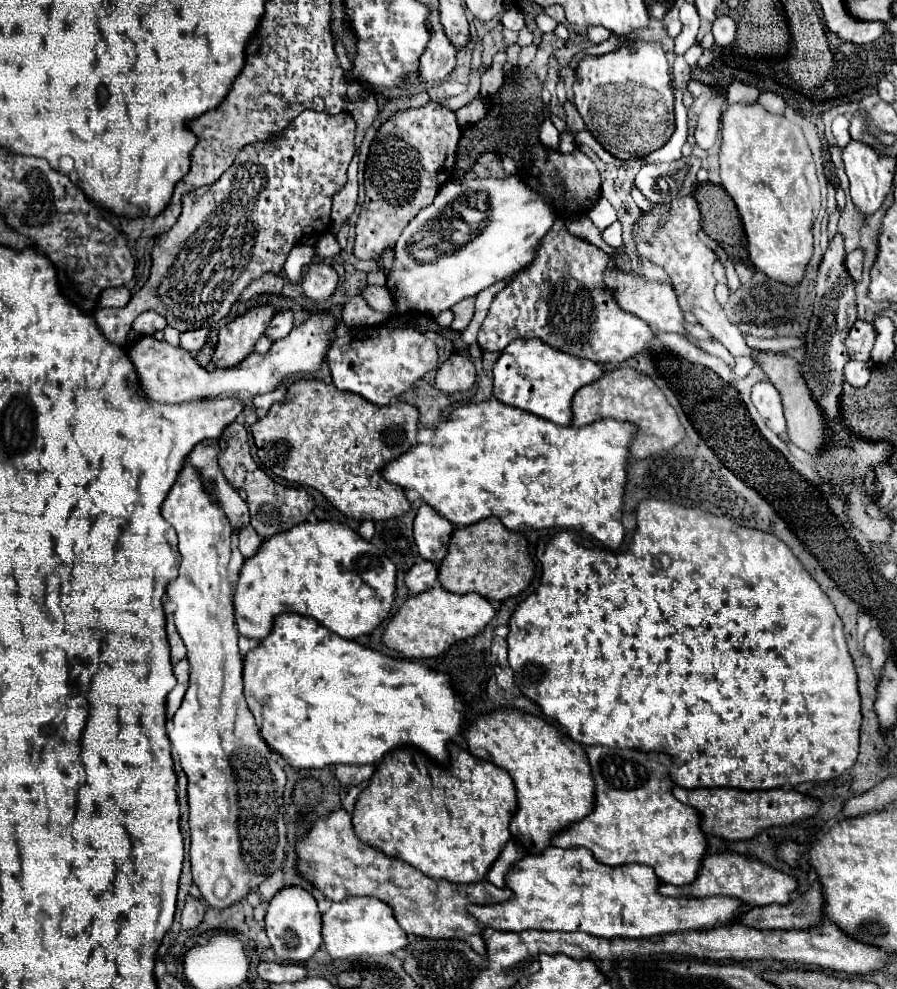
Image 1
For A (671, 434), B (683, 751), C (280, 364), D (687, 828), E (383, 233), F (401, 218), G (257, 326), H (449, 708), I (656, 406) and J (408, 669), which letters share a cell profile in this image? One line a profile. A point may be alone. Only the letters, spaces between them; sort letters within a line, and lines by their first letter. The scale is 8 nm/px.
A I
B
C
D
E F
G
H J

